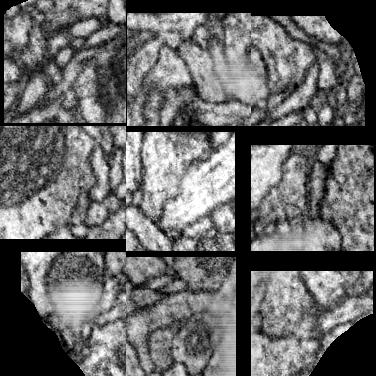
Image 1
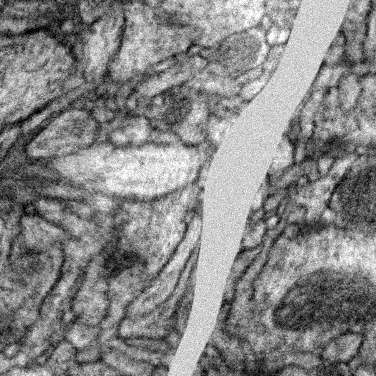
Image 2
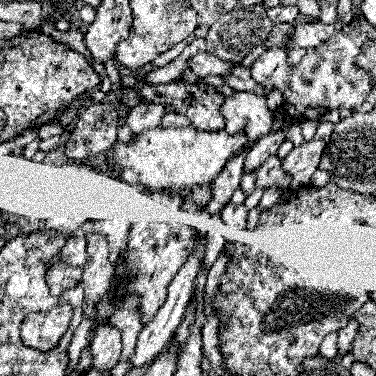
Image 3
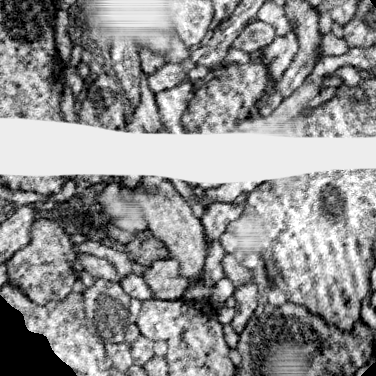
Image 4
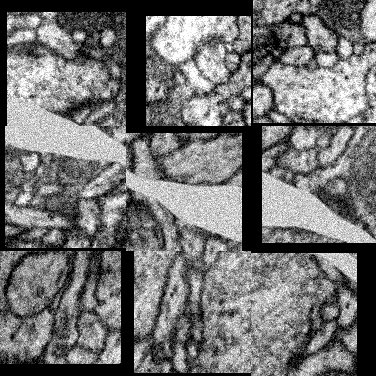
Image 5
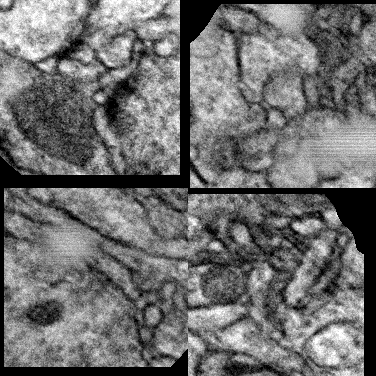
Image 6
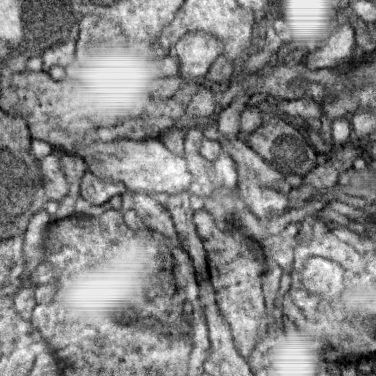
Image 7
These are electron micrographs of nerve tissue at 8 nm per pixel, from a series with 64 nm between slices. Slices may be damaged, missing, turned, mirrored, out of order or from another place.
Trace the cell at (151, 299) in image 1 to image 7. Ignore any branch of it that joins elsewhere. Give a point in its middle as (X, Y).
(165, 88)

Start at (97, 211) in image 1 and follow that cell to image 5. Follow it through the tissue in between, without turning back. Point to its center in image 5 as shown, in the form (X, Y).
(305, 162)

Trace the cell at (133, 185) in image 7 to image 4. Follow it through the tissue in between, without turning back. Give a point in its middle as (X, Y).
(175, 223)

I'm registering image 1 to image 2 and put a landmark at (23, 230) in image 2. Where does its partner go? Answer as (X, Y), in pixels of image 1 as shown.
(259, 82)

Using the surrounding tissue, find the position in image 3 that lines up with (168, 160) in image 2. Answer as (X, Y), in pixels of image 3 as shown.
(183, 147)

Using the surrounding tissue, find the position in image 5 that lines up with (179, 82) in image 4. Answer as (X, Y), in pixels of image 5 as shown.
(107, 235)

